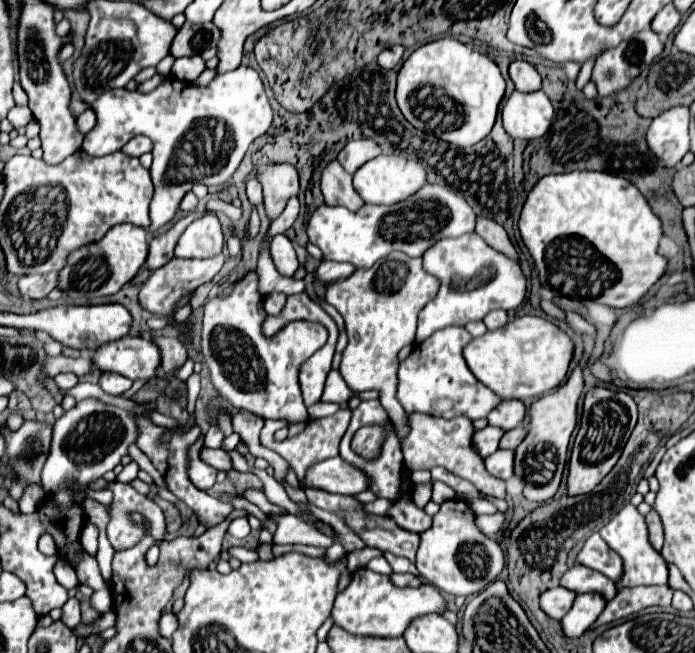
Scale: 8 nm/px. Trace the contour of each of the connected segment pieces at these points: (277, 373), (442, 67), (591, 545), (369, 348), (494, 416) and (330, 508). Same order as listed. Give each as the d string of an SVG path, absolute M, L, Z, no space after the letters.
M247 272L233 282L227 296L215 296L207 302L199 344L201 362L209 368L211 382L219 396L229 400L235 408L263 418L285 418L289 422L309 420L301 386L297 384L297 368L325 344L327 330L317 322L297 320L285 324L273 338L261 336L261 324L267 316L263 300L257 272Z
M441 38L417 48L397 78L397 104L405 120L459 148L469 148L491 132L503 96L505 78L499 66L457 38Z
M593 534L577 556L577 562L605 574L609 580L621 580L621 556L613 552L599 534Z
M393 252L387 258L377 260L371 268L355 270L349 278L333 282L325 292L325 300L341 312L347 328L349 342L341 354L339 372L351 390L379 392L383 408L397 426L399 440L405 440L405 434L409 434L409 418L397 400L397 352L403 346L413 344L417 314L429 300L435 298L439 284L441 282L435 276L423 270L421 258Z
M503 400L493 412L489 412L487 420L491 426L513 430L523 424L525 414L527 414L527 406L521 400Z
M303 488L307 500L329 512L329 514L335 514L335 516L341 516L347 526L367 544L367 546L373 546L373 548L379 548L383 552L391 552L395 556L403 556L403 558L409 558L411 562L415 562L415 552L419 548L419 534L415 532L405 532L403 528L397 528L397 524L393 524L393 518L391 516L377 516L377 514L371 514L363 508L363 504L355 498L355 496L341 496L341 494L331 494L331 492L319 492L319 488Z

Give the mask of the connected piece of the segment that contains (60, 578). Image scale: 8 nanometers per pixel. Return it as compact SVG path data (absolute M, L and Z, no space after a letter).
M63 560L55 564L55 578L57 578L57 582L59 582L61 586L65 586L67 590L79 586L79 580L77 580L77 576L75 576L75 570L73 570L69 564L65 564Z

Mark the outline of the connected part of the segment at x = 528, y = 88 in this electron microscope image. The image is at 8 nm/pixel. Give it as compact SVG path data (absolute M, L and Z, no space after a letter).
M515 60L509 66L509 76L519 92L537 92L541 90L541 76L539 72L525 60Z

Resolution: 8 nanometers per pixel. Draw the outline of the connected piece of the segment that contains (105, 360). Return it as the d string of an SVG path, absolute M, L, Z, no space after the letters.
M125 336L111 344L103 344L93 354L93 364L101 372L117 372L129 380L153 382L161 368L161 350L153 340Z

